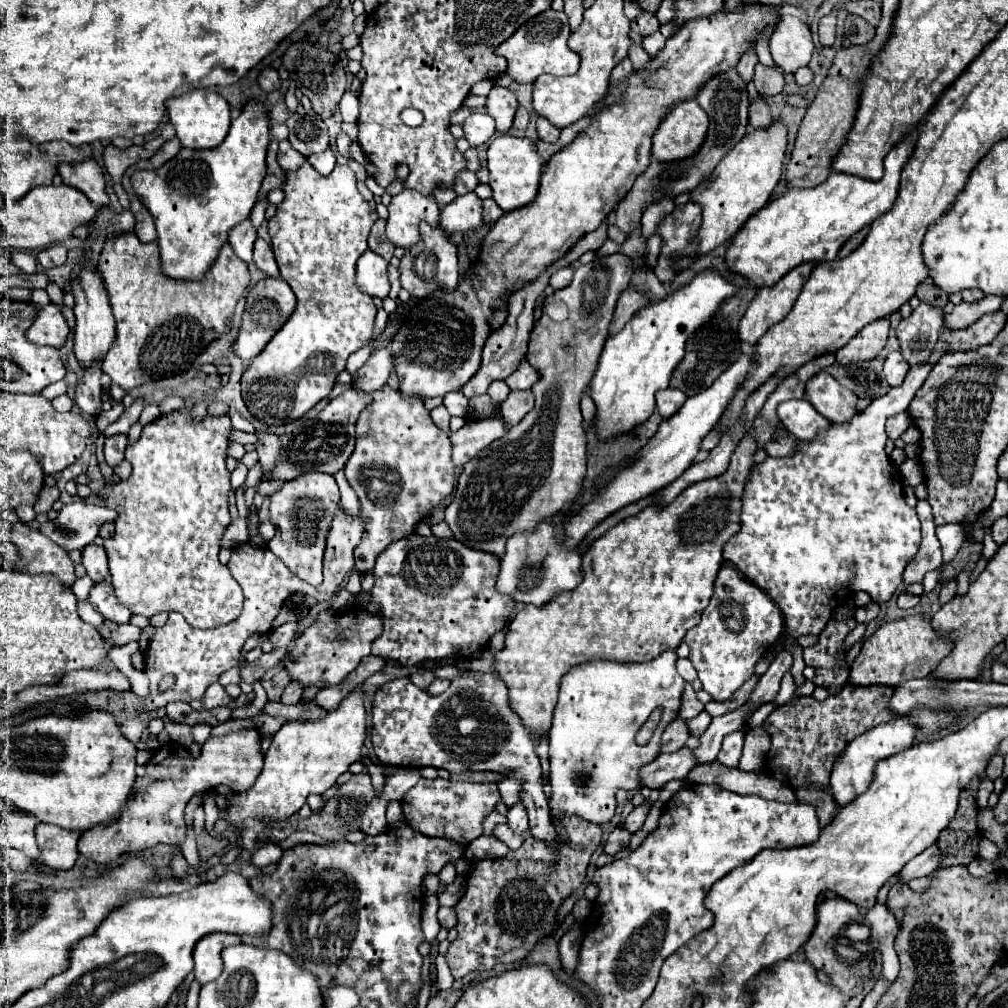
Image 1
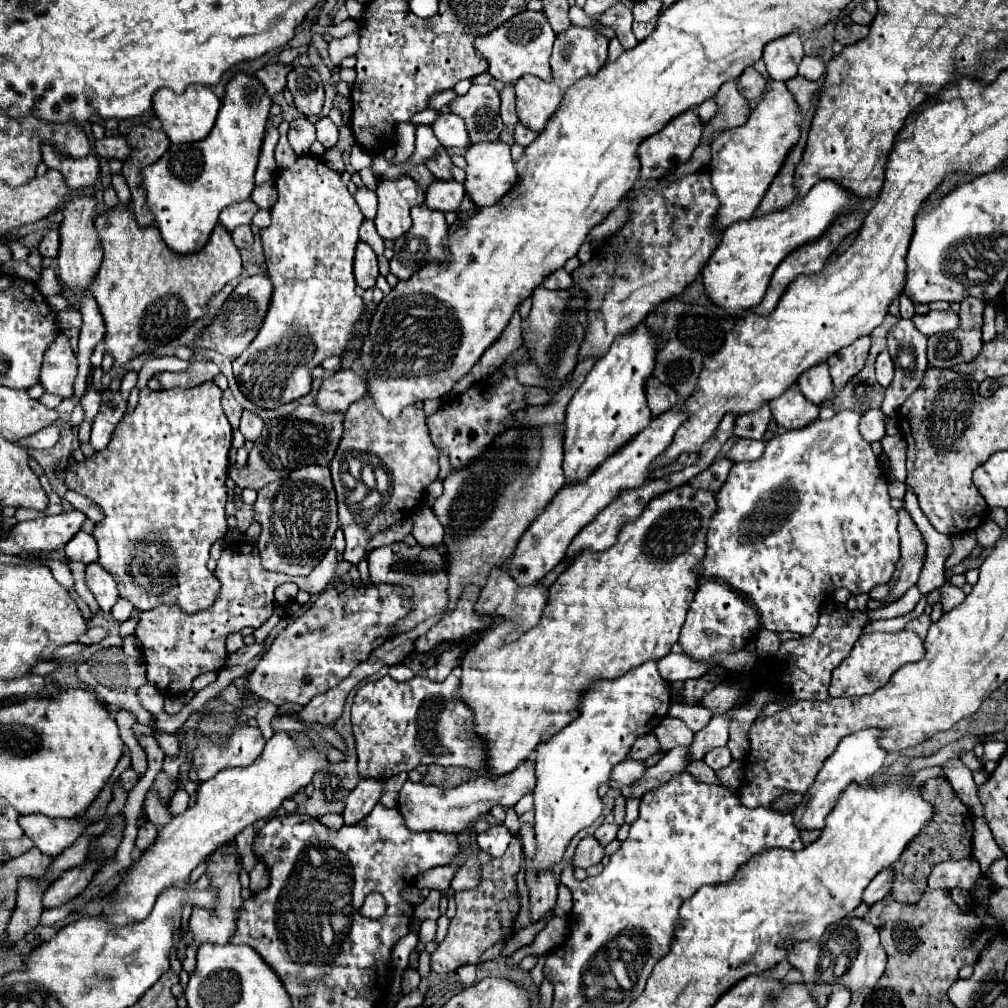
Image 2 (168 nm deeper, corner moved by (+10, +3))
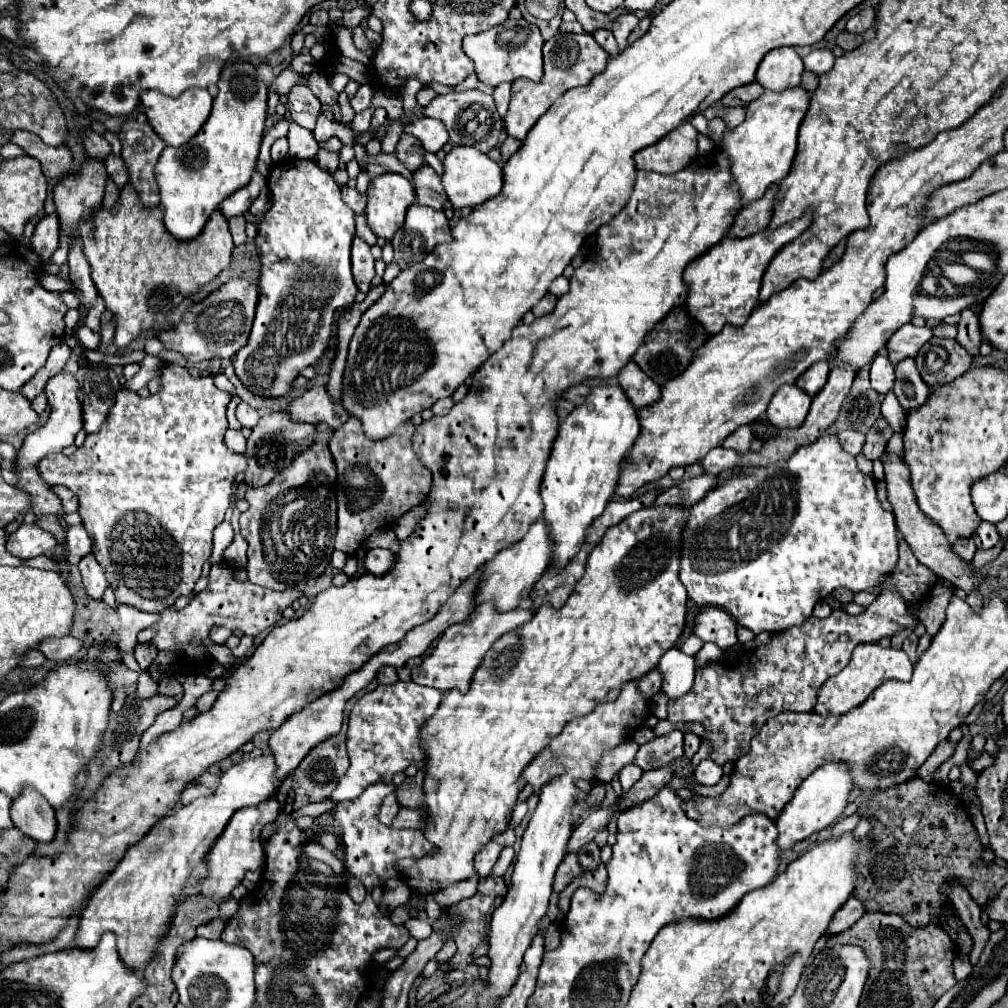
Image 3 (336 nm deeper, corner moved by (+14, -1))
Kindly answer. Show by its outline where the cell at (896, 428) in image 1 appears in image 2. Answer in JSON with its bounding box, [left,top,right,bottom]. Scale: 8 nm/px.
[860,409,886,443]

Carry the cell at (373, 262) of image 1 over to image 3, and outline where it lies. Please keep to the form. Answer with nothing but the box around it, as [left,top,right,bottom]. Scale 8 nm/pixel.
[352,237,374,293]

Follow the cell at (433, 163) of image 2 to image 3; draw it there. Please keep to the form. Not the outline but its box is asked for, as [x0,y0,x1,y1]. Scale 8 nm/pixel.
[396,133,424,171]

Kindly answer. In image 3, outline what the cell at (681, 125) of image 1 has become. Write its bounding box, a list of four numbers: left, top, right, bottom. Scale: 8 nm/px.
[634,121,698,175]

